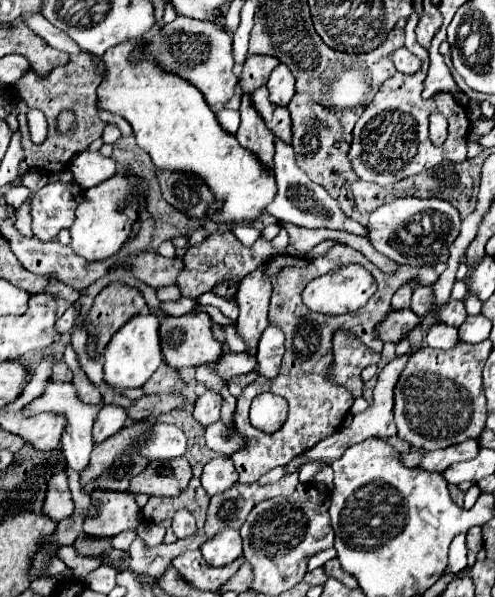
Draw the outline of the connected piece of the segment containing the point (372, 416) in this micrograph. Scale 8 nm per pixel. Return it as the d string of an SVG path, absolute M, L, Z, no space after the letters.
M414 351L392 359L392 361L378 373L378 383L376 383L376 387L374 387L374 401L370 403L370 407L368 407L364 413L354 415L354 421L352 421L348 427L340 427L334 435L322 439L322 443L314 445L310 451L294 457L294 459L290 461L290 465L288 465L288 473L290 473L290 471L298 471L300 465L306 463L306 461L326 461L326 463L332 463L334 459L338 459L338 455L342 455L342 453L346 451L346 447L350 447L350 445L354 445L354 443L360 443L360 441L364 441L364 439L368 439L368 437L380 437L380 439L384 439L384 437L396 435L396 425L394 425L394 387L396 387L396 383L398 383L398 379L400 379L400 375L402 375L402 371L404 371L404 367L406 367L406 363L408 363L408 359L410 359L412 353L414 353Z

